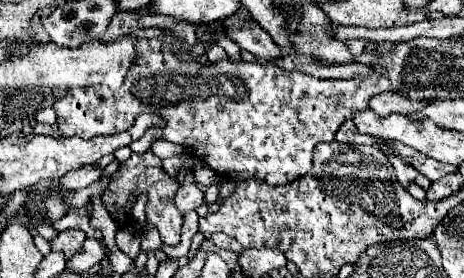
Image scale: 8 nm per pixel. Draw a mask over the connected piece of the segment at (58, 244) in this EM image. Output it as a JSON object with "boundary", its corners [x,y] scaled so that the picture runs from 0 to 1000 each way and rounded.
{"boundary":[[[147,824],[134,831],[116,867],[108,867],[112,903],[138,903],[142,932],[155,932],[168,903],[177,903],[177,874],[181,874],[185,845],[172,824]]]}

